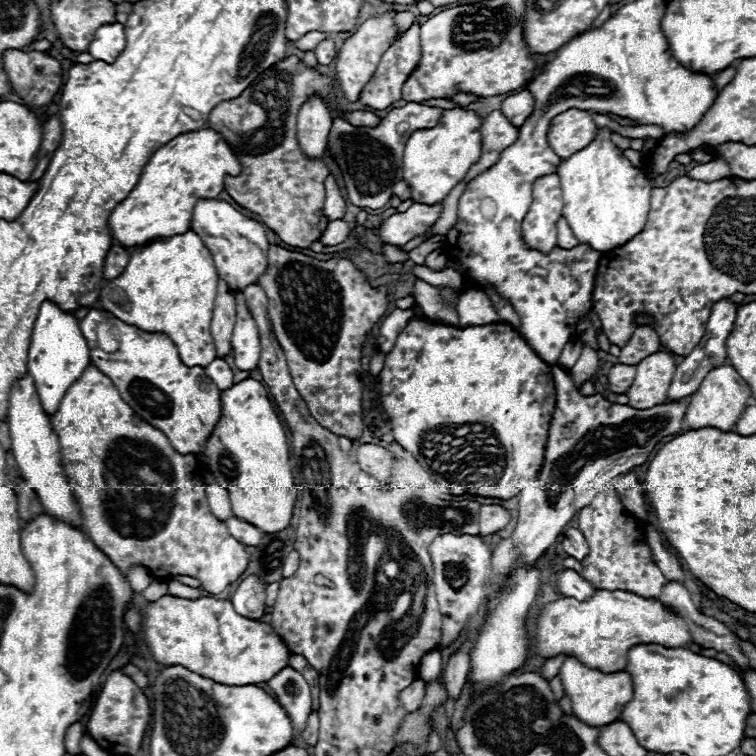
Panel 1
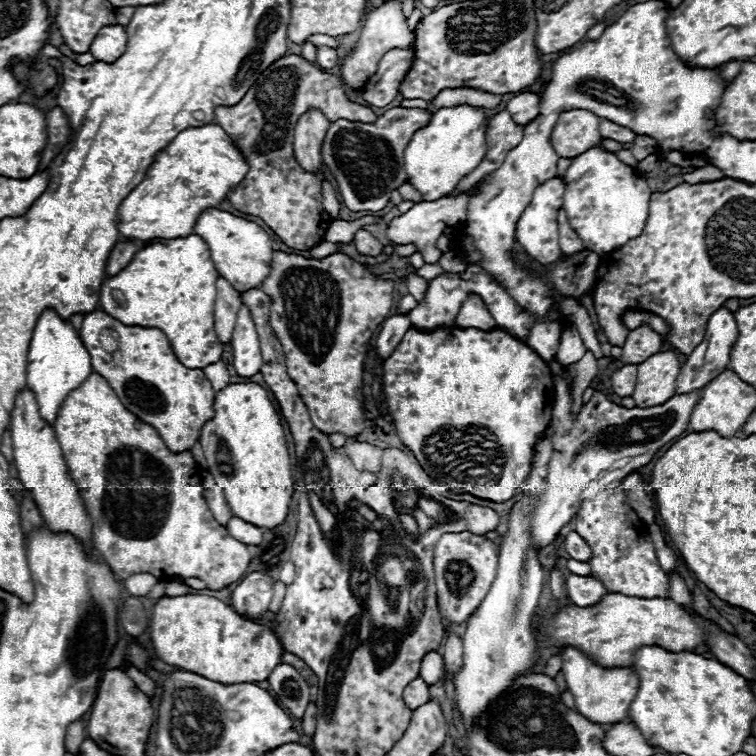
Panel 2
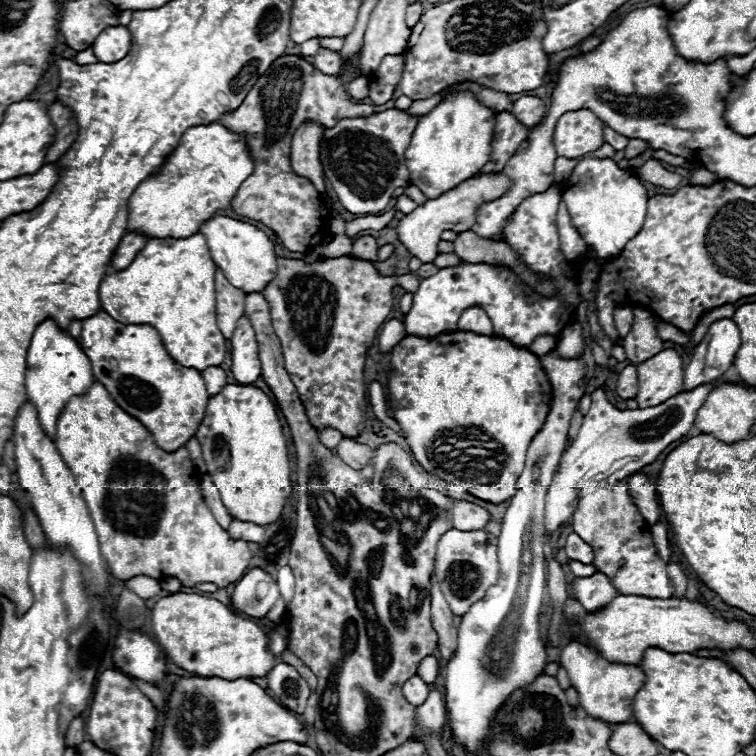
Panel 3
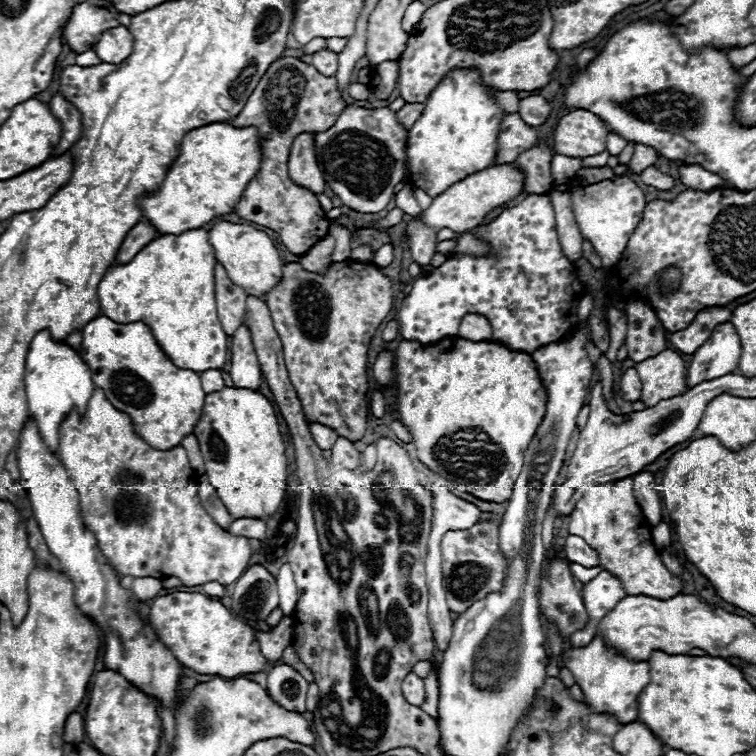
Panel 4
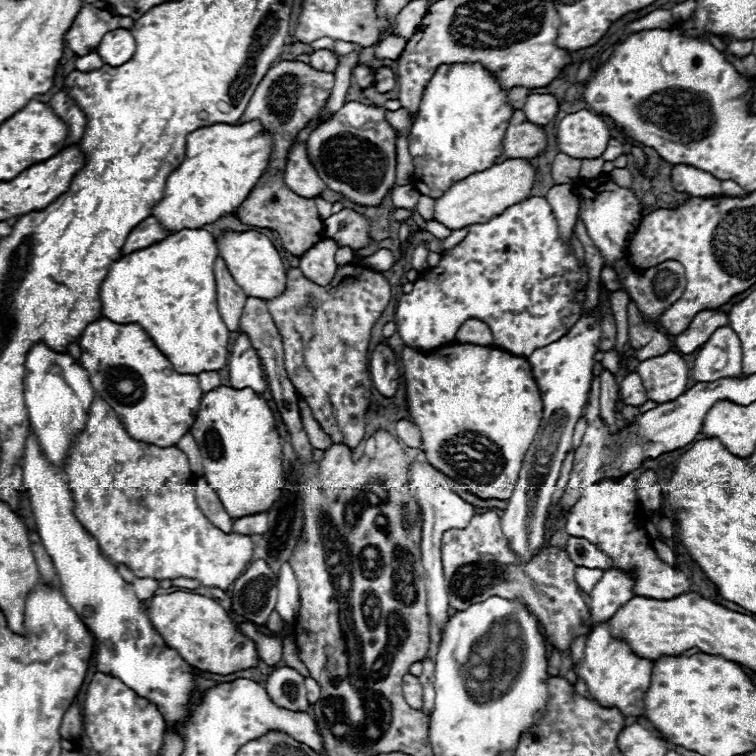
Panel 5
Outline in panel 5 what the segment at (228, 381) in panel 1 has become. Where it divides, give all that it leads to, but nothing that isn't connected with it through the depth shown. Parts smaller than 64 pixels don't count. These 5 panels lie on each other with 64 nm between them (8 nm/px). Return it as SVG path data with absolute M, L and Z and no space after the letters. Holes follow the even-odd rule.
M200 372L198 380L200 380L200 390L202 392L210 392L210 390L214 390L214 388L220 386L218 372Z

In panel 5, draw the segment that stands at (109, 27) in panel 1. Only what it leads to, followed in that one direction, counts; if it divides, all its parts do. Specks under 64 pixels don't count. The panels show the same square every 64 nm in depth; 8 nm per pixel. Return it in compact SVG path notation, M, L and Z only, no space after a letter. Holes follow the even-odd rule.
M124 28L108 32L102 38L102 44L98 46L98 56L108 66L122 66L134 56L134 52L136 52L136 40L132 32Z

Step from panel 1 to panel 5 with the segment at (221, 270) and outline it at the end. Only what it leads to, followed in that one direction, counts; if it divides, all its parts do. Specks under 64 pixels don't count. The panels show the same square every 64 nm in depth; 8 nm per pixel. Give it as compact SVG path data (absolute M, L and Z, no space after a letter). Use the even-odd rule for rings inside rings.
M224 232L218 238L218 252L226 260L230 274L234 276L236 284L246 292L246 296L254 296L260 300L272 300L280 296L286 288L286 268L274 244L260 232Z

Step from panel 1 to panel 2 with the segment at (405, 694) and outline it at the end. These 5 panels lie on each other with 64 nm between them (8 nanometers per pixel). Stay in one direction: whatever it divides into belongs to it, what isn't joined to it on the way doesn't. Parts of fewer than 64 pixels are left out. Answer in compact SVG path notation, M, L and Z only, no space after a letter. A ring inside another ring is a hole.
M416 678L412 680L406 688L404 688L404 694L402 694L404 702L408 708L418 708L422 704L426 704L426 700L430 700L430 694L428 694L428 684L422 680L422 678Z

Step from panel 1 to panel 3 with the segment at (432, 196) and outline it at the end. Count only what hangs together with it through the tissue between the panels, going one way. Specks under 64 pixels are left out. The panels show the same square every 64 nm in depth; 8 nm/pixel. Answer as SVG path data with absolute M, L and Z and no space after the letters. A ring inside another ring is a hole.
M452 84L446 90L456 94L446 94L436 108L420 116L412 142L406 150L406 166L410 170L412 184L416 184L426 198L438 198L462 180L478 174L492 154L492 134L498 112L480 104L466 84Z

